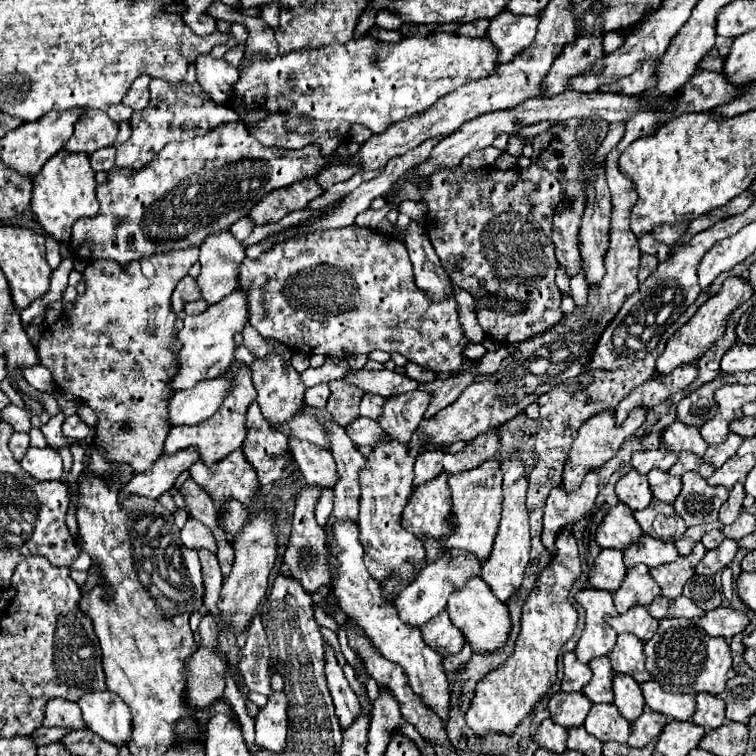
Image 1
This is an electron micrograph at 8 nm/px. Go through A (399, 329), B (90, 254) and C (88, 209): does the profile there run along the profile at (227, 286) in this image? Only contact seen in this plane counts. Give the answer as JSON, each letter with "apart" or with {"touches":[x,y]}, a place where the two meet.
{"A":{"touches":[239,272]},"B":{"touches":[212,234]},"C":"apart"}

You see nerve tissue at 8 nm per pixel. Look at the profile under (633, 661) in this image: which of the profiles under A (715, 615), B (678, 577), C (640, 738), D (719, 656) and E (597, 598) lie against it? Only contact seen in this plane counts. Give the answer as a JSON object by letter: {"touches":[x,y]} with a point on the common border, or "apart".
{"A":"apart","B":"apart","C":"apart","D":{"touches":[645,662]},"E":{"touches":[613,645]}}

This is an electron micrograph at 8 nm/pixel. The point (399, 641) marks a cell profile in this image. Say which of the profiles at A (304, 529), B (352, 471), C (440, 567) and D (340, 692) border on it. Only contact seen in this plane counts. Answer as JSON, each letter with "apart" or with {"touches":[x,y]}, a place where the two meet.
{"A":{"touches":[329,564]},"B":{"touches":[344,520]},"C":{"touches":[402,619]},"D":"apart"}

